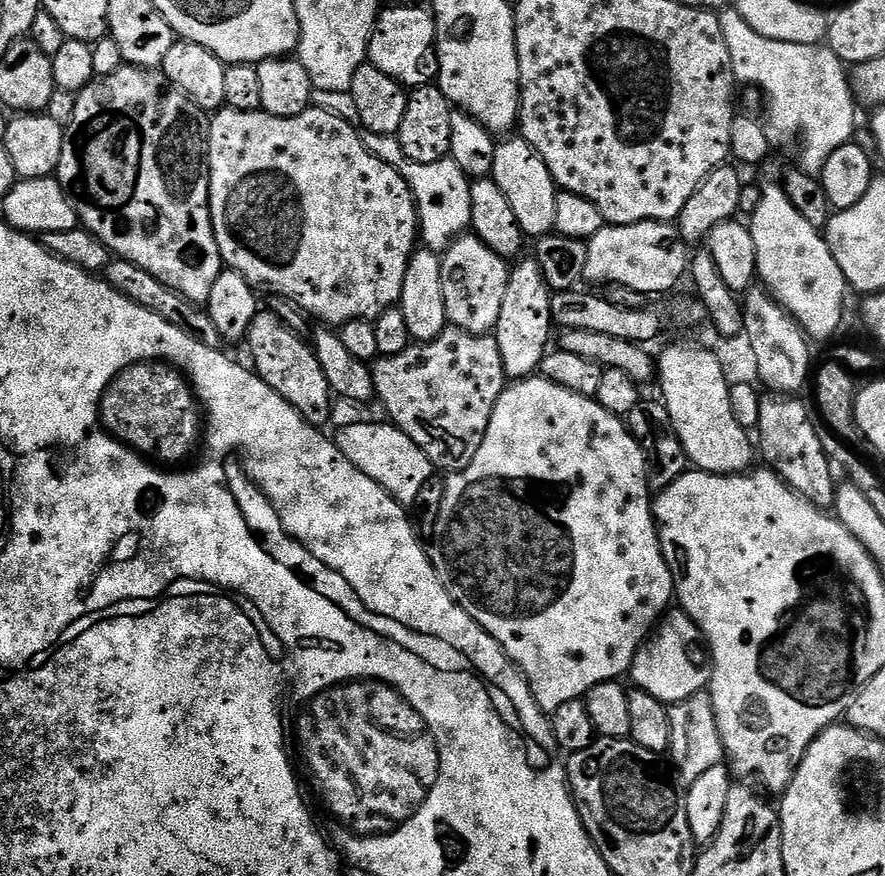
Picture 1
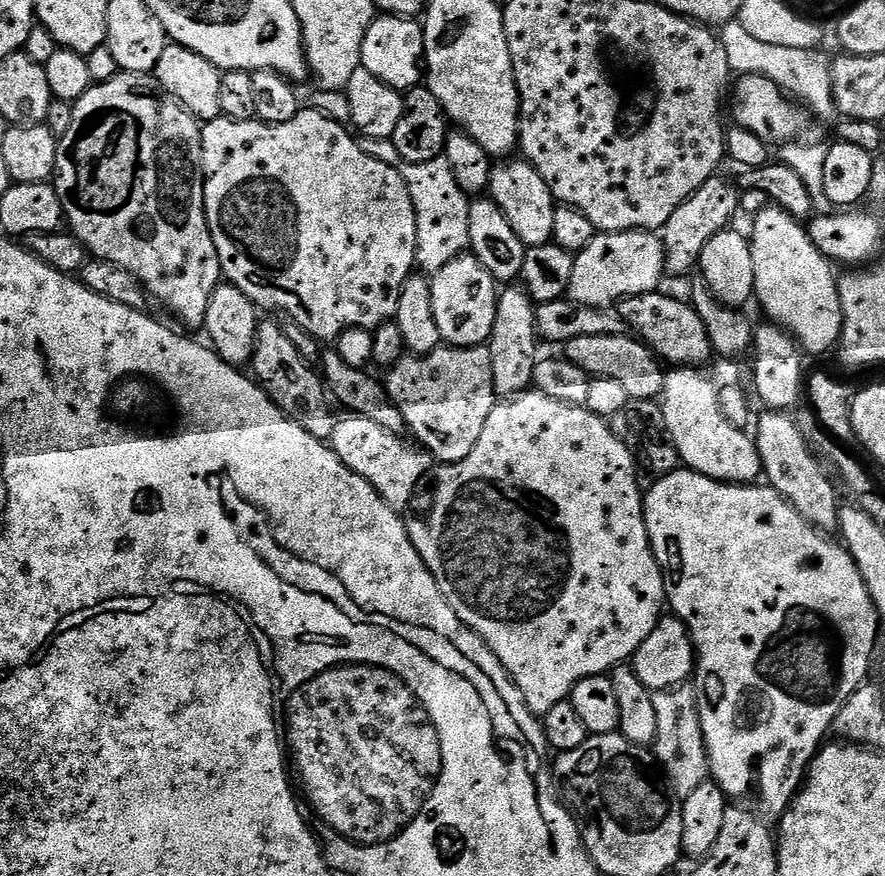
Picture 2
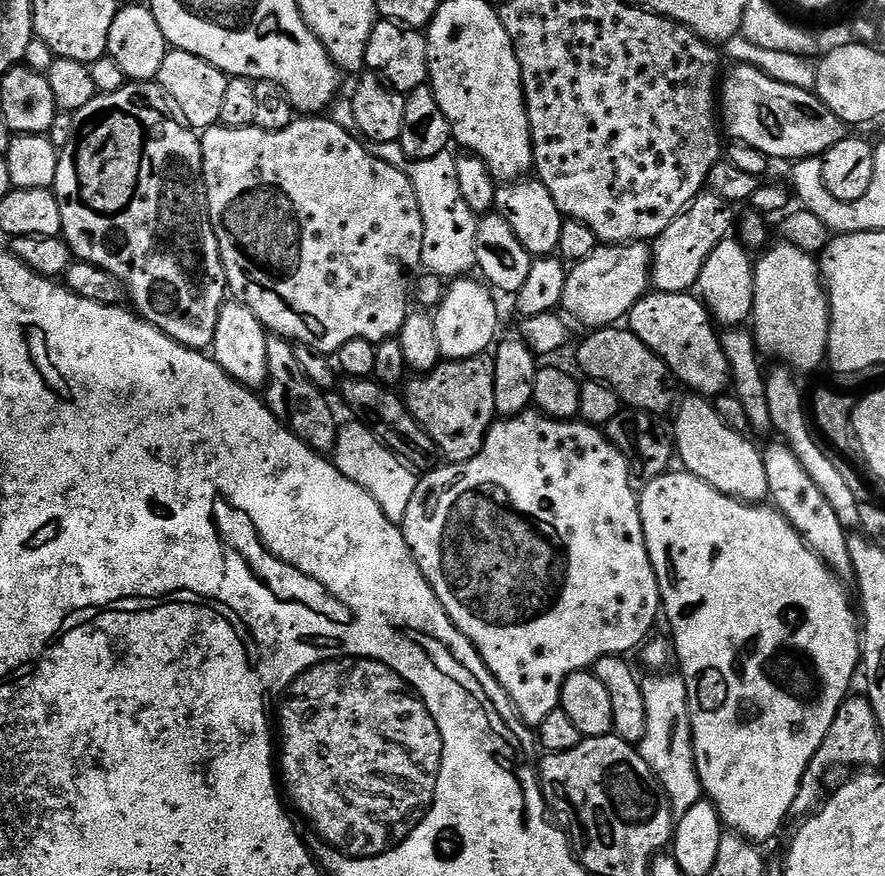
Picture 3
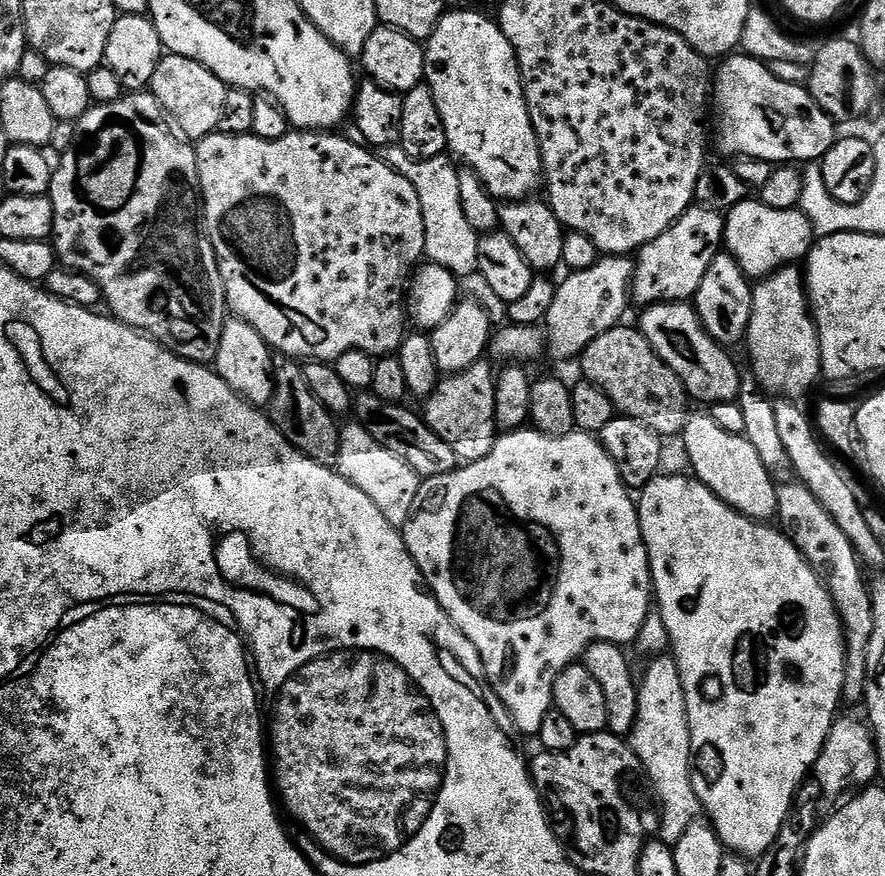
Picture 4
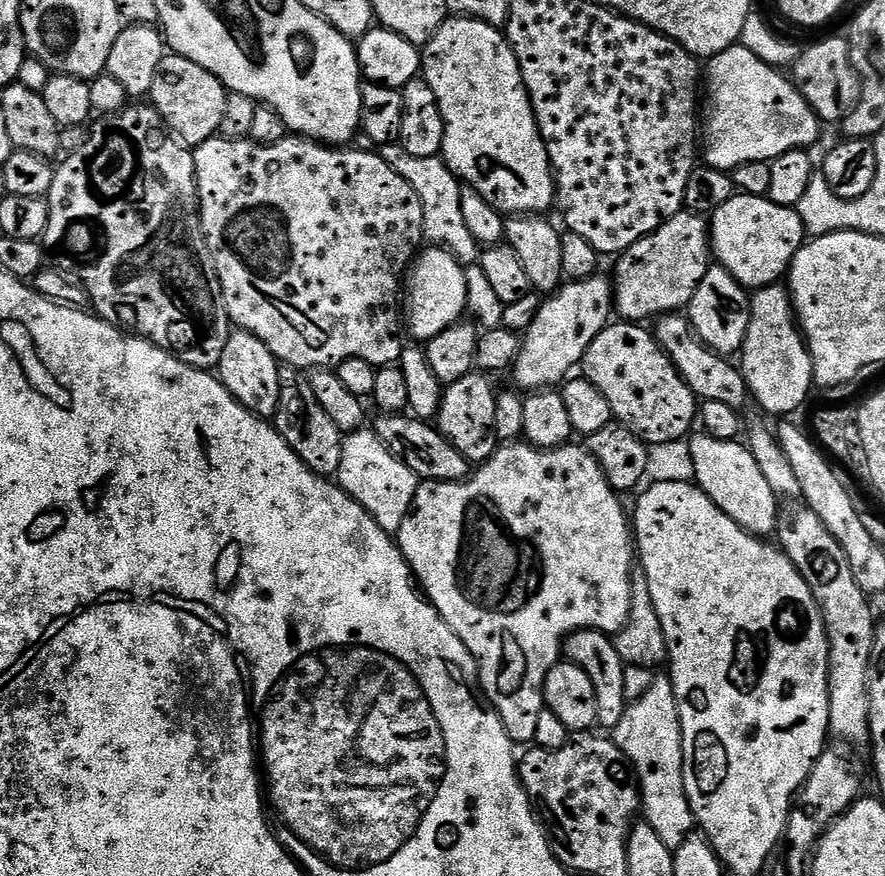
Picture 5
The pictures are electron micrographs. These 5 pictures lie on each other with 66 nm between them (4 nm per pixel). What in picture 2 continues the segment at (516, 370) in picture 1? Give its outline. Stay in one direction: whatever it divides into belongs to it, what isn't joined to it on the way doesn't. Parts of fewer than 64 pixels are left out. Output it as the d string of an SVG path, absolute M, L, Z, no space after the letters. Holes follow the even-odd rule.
M508 286L499 293L492 339L487 345L494 362L494 386L497 397L515 398L533 387L534 366L538 359L538 308L523 286Z

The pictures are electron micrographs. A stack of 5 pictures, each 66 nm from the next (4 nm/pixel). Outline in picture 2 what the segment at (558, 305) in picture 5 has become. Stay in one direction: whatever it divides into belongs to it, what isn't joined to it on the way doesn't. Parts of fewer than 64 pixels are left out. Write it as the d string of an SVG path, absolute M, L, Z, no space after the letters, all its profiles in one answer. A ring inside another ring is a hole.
M601 232L586 246L586 250L575 253L574 275L570 278L568 296L574 304L585 304L591 308L611 309L631 296L655 292L661 287L660 279L666 276L666 249L663 239L656 232Z

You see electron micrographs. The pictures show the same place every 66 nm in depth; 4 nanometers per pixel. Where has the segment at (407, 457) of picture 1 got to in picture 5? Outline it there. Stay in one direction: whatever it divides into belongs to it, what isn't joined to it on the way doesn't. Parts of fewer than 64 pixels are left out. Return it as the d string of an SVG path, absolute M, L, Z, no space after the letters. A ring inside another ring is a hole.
M361 428L345 435L341 465L336 475L337 485L378 522L388 535L399 533L402 522L412 509L420 479L399 460L370 428Z

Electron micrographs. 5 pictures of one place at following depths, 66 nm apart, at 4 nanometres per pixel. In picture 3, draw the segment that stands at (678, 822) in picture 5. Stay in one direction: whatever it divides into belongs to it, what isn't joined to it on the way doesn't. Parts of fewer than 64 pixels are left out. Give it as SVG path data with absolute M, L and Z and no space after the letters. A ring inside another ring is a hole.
M656 672L641 679L640 689L646 698L646 734L638 745L646 766L654 770L658 782L666 790L672 811L679 814L690 810L704 796L696 769L696 755L692 741L692 723L688 709L688 695L679 673Z

